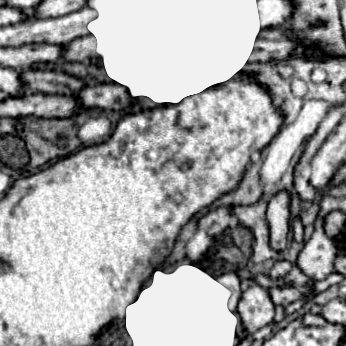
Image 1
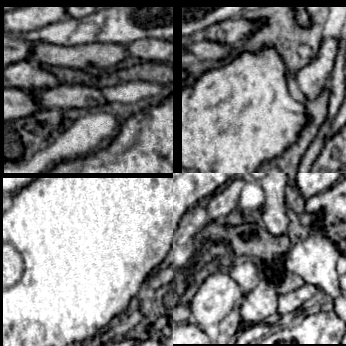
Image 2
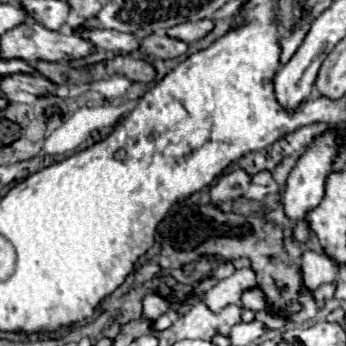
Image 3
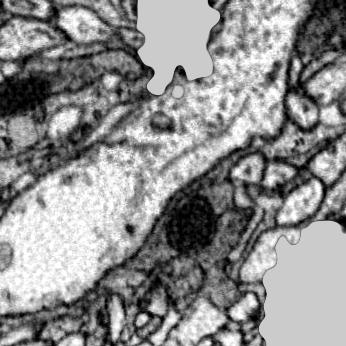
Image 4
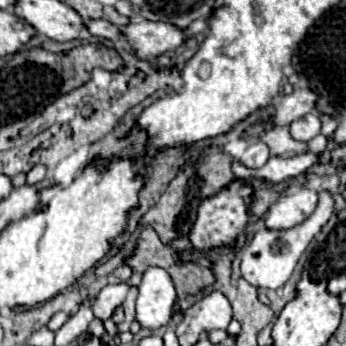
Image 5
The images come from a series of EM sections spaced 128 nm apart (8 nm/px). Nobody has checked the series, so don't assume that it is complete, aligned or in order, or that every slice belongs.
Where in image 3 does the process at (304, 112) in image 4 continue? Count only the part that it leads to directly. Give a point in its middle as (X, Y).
(294, 83)

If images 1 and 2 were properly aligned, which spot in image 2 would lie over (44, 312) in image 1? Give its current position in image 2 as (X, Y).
(42, 316)

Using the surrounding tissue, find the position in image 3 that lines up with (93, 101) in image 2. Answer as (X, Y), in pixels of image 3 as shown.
(93, 97)

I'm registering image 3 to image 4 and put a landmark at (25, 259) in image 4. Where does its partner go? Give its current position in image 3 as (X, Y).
(20, 257)

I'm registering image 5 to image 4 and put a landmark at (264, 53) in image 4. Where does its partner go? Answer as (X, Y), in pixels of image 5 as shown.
(263, 54)

